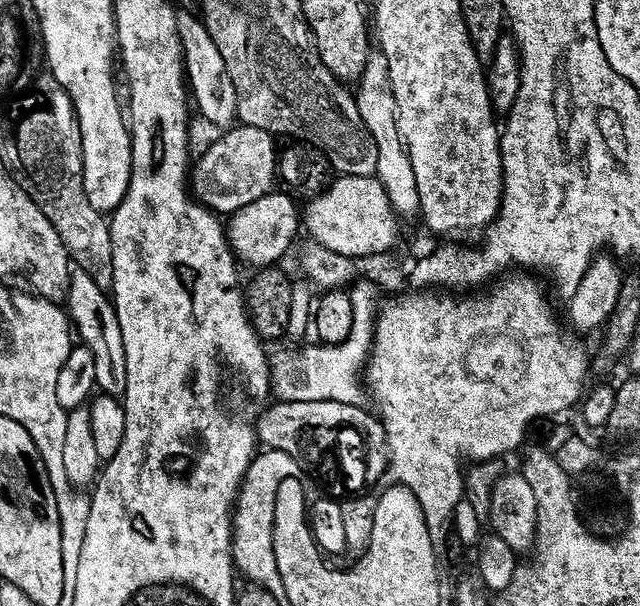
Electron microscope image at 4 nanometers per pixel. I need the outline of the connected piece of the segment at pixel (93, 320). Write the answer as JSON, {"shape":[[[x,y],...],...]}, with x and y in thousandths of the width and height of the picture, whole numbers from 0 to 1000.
{"shape":[[[119,444],[106,457],[103,512],[117,551],[125,553],[147,586],[148,637],[161,650],[192,653],[197,642],[197,576],[191,569],[191,543],[184,536],[181,502],[166,485],[164,475],[147,470],[141,450]]]}

